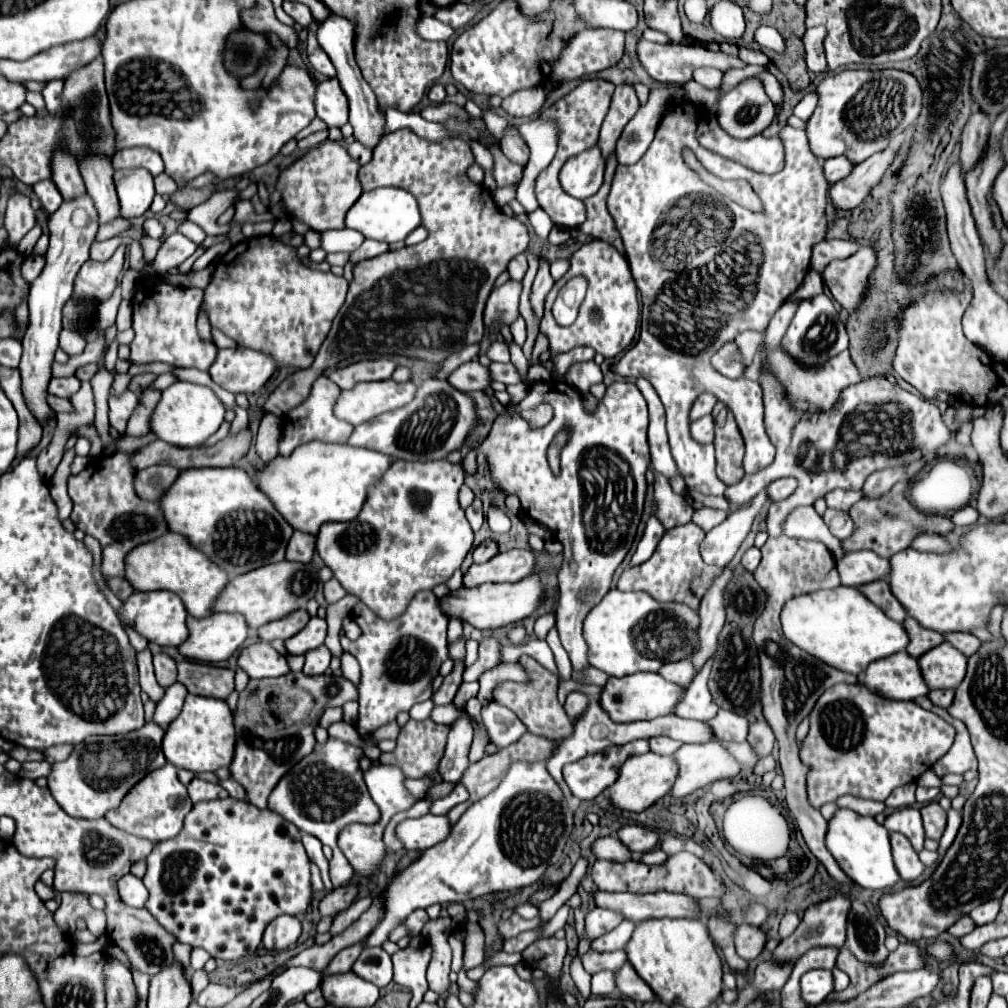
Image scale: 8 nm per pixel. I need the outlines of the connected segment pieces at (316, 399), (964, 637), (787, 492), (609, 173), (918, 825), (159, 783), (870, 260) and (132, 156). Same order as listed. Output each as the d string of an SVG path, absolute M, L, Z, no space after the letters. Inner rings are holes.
M319 376L319 380L313 384L311 394L307 396L307 400L281 418L281 436L279 436L279 454L281 456L285 456L285 458L291 456L291 452L297 446L307 444L311 440L323 440L327 444L347 442L347 438L353 432L353 426L349 422L337 420L337 416L333 416L333 404L337 402L339 394L341 394L341 390L337 388L337 384L333 384L327 376Z
M949 632L949 634L945 634L945 640L949 644L953 644L965 656L973 656L973 652L977 652L977 648L981 648L981 644L983 644L977 636L967 634L967 632Z
M779 478L775 482L771 482L765 492L767 492L767 500L771 502L779 502L779 500L785 500L793 494L793 490L797 488L797 480L795 478Z
M613 152L606 162L603 186L599 188L599 192L595 196L591 196L583 202L587 208L587 220L585 220L585 224L581 224L583 228L579 232L589 234L593 238L601 238L601 240L613 244L621 254L625 254L621 236L619 236L615 222L607 210L607 194L609 194L617 166L616 155Z
M903 808L903 810L893 812L891 816L885 818L883 826L887 830L897 830L903 836L907 836L917 852L923 850L925 830L923 830L923 820L921 820L921 814L917 808Z
M167 762L157 772L151 772L149 776L145 776L129 792L129 796L125 796L125 800L121 802L121 806L115 808L115 810L111 810L105 818L115 828L119 828L123 832L129 832L133 836L139 836L139 838L151 840L153 844L159 844L163 840L175 838L181 832L183 820L191 812L191 808L193 808L193 802L187 796L187 788L177 778L177 768Z
M861 246L853 256L845 260L831 260L823 270L823 280L833 298L849 312L863 296L867 276L875 266L875 252L869 246Z
M123 148L123 150L117 150L111 164L113 164L115 170L145 168L153 176L157 176L157 174L161 174L165 170L161 156L157 152L153 152L153 150L149 150L149 148Z

